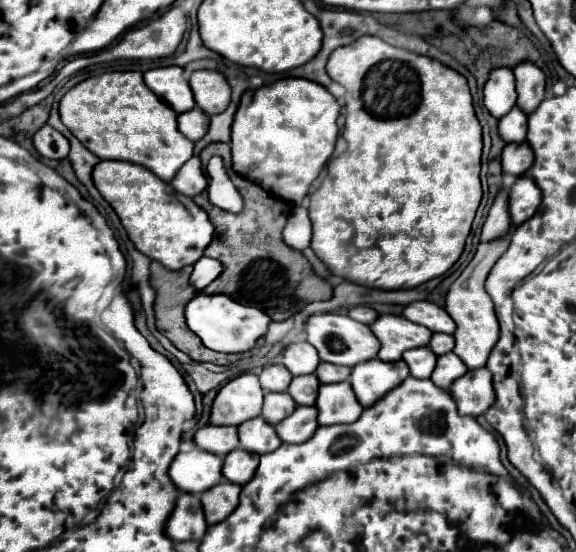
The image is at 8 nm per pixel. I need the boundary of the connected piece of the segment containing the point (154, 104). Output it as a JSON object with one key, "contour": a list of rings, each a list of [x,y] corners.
{"contour":[[[139,71],[103,73],[81,81],[63,95],[59,103],[59,115],[63,125],[99,159],[117,159],[143,165],[163,181],[171,181],[179,167],[193,155],[193,143],[177,129],[177,113],[167,103],[161,103],[155,93],[151,93],[143,81],[143,73]]]}

